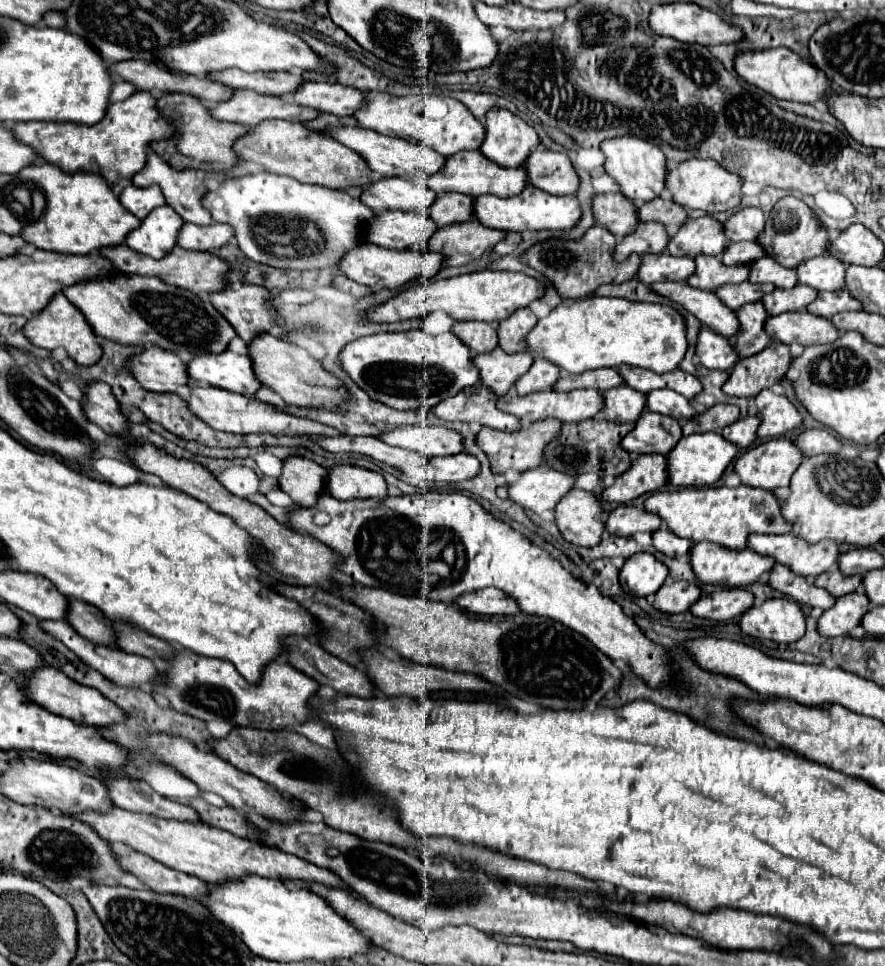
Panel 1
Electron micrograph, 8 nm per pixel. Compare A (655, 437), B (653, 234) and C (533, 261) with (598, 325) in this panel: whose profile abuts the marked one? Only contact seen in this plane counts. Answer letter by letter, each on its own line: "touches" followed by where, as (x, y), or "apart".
A: apart
B: apart
C: touches (582, 297)

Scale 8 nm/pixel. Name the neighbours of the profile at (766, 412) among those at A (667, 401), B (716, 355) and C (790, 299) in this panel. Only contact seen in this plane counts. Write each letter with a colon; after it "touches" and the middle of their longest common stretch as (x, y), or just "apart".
A: apart
B: apart
C: apart

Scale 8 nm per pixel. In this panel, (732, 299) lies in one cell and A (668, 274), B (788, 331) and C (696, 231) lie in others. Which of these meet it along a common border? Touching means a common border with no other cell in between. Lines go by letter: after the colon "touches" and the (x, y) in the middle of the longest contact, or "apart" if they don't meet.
A: apart
B: apart
C: apart

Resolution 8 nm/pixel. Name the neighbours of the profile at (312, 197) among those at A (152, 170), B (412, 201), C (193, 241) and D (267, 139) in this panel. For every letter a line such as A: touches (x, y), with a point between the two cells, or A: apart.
A: touches (204, 206)
B: touches (366, 205)
C: touches (228, 224)
D: touches (315, 184)

